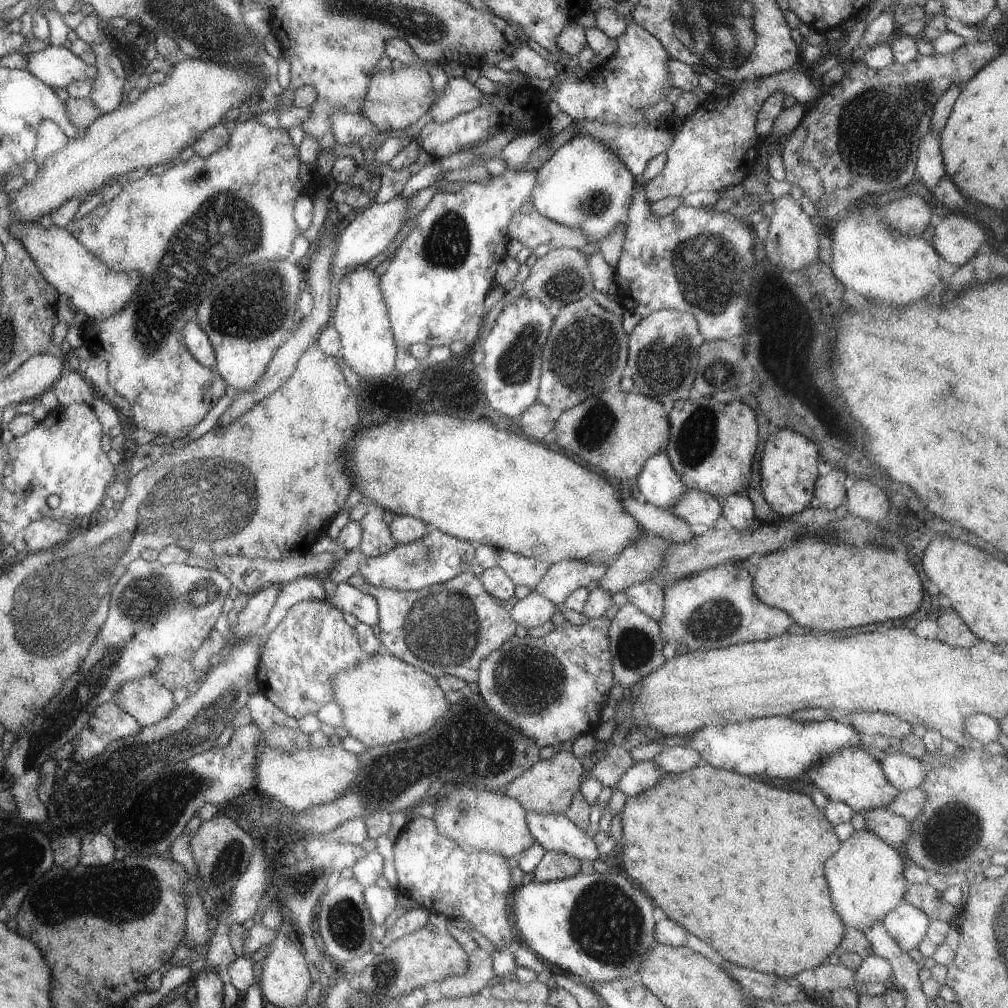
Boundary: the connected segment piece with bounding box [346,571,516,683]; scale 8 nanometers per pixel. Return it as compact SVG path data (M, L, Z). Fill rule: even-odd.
M470 571L416 591L374 587L363 582L359 575L350 576L346 582L375 599L378 608L376 624L380 630L378 639L385 654L434 677L451 675L466 683L474 681L479 663L515 630L516 624L504 604L497 604Z

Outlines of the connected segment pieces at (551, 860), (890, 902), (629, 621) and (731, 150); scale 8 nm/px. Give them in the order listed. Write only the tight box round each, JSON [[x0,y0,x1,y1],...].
[[530,851,579,883],[823,828,908,932],[608,603,664,688],[644,67,819,203]]

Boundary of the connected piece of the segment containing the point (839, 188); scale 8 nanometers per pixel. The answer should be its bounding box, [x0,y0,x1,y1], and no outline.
[779,36,997,222]

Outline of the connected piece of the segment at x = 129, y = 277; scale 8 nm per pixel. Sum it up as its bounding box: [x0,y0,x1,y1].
[9,223,139,321]

